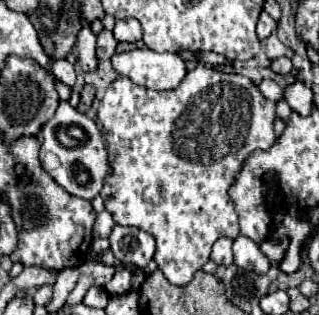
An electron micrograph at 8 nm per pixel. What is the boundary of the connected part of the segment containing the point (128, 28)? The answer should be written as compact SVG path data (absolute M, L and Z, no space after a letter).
M123 19L115 23L113 35L117 41L127 41L127 43L137 43L141 39L141 25L137 19Z

